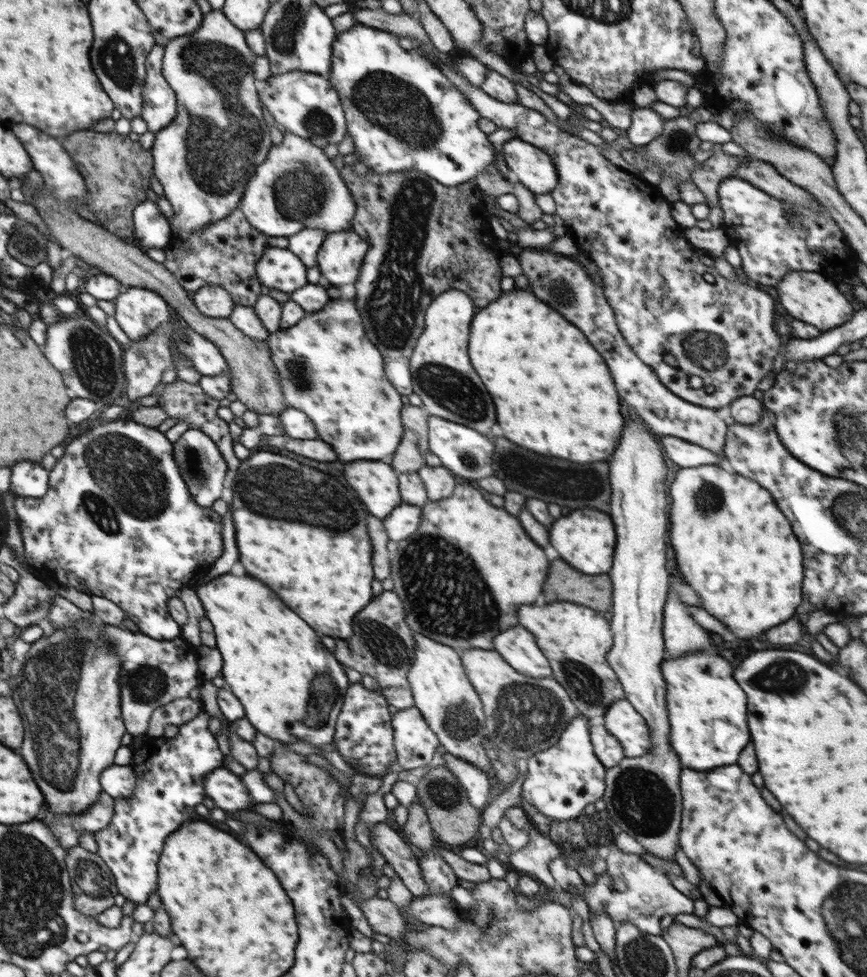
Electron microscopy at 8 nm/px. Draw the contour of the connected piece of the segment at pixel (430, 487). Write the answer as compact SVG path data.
M422 465L417 470L418 476L424 483L429 501L436 502L452 496L455 491L456 480L453 472L446 467Z

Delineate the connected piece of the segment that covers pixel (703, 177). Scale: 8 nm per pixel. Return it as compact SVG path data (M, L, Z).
M718 147L716 154L709 159L700 163L697 168L693 169L693 182L704 193L704 198L708 200L706 203L709 208L718 206L718 187L720 182L726 177L730 177L738 168L740 163L747 161L750 157L745 158L732 157L725 154L722 148Z

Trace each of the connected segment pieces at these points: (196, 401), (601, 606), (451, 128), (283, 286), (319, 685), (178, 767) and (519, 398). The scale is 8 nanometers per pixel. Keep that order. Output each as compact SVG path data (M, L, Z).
M177 379L173 383L166 383L164 392L158 397L158 405L160 405L168 414L169 418L176 418L179 421L188 422L190 428L200 429L205 432L220 449L225 461L228 462L228 468L232 472L236 472L239 467L240 460L234 455L232 447L236 440L232 439L228 423L218 416L217 410L220 407L220 401L208 396L204 389L198 384L191 384L181 379Z
M558 558L550 566L550 574L544 584L544 596L546 602L578 602L609 615L613 605L613 584L609 573L588 576Z
M356 23L348 30L337 33L333 42L331 67L330 67L330 84L338 93L345 119L347 122L347 134L350 135L354 142L354 156L356 160L364 162L373 172L385 174L386 172L404 172L405 170L417 170L426 176L433 178L436 182L444 186L458 186L465 182L476 183L476 178L481 172L484 172L488 166L495 166L496 155L494 146L488 140L488 135L482 132L479 127L479 112L475 110L471 100L462 94L461 90L439 69L437 64L431 63L426 53L423 53L416 46L411 50L405 50L398 44L399 37L391 32L378 30L377 28L364 26L362 23Z
M267 245L256 263L256 278L262 285L288 294L308 284L306 274L306 266L287 248Z
M225 573L196 591L205 608L205 616L214 626L218 640L216 648L224 658L222 678L226 681L226 687L230 686L230 690L242 702L246 710L245 718L254 729L274 742L284 744L304 741L321 749L332 743L336 720L350 684L342 664L320 644L320 636L256 578Z
M202 710L199 716L181 725L173 738L146 737L144 744L133 751L129 766L136 773L134 792L129 799L115 799L114 816L106 829L94 833L98 844L98 856L104 859L114 875L119 893L135 904L145 904L148 896L156 892L156 868L161 858L162 846L168 834L172 834L180 824L191 821L196 815L196 806L206 796L205 777L222 767L222 752L208 730L210 715Z
M531 288L502 292L498 300L490 302L474 316L468 354L472 366L494 398L498 426L510 442L514 440L518 446L526 446L538 454L566 458L580 464L606 460L610 454L615 454L624 418L620 414L620 398L604 358L574 324L538 300Z

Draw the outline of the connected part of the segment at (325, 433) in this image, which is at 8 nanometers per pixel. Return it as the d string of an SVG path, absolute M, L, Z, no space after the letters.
M355 298L331 299L324 308L306 314L294 326L270 333L266 342L278 369L286 402L312 418L320 438L332 444L340 460L389 460L404 434L401 419L402 395L384 374L382 354L366 338L366 329Z

